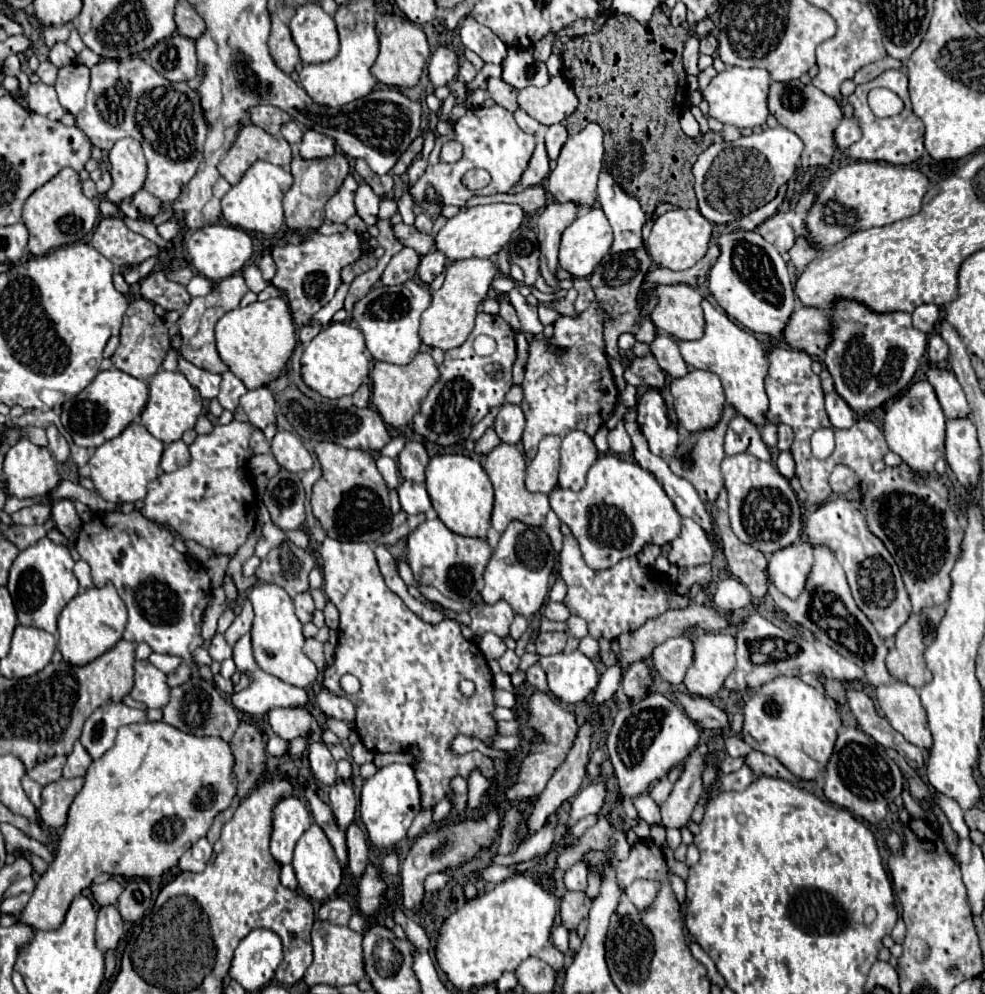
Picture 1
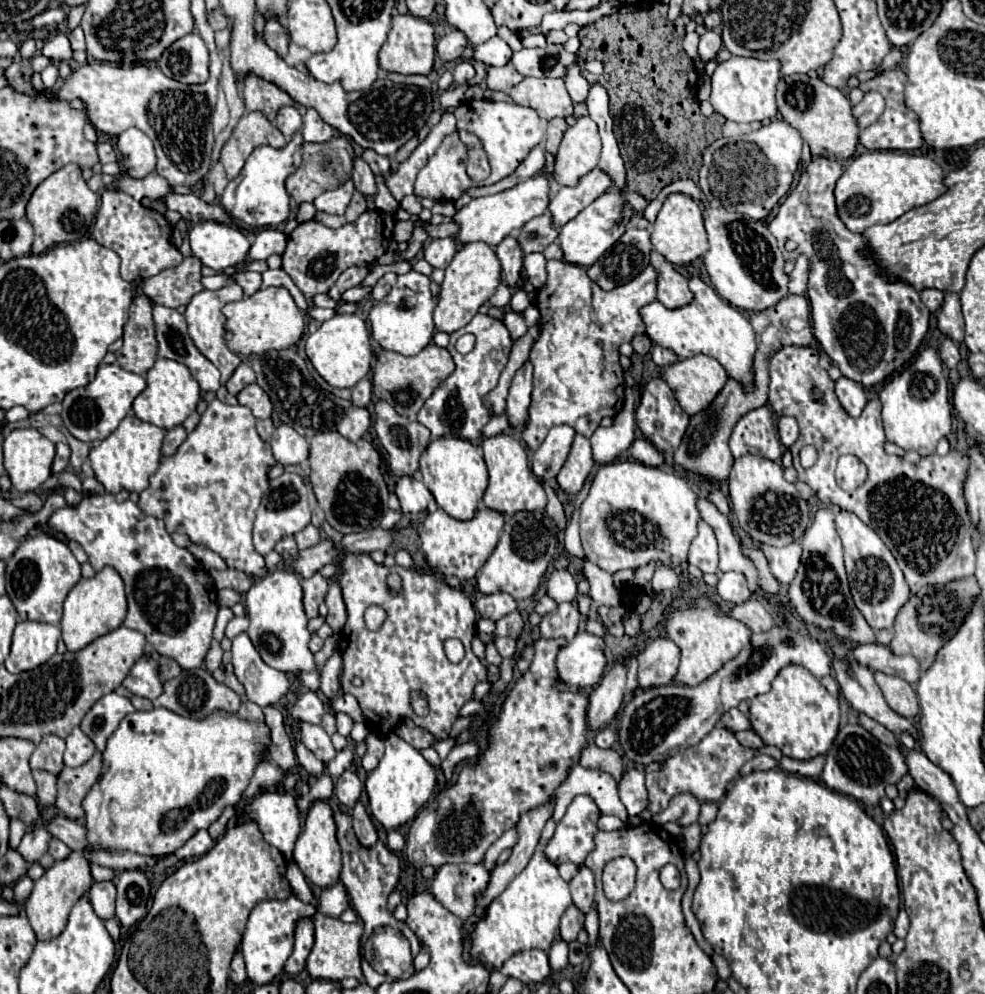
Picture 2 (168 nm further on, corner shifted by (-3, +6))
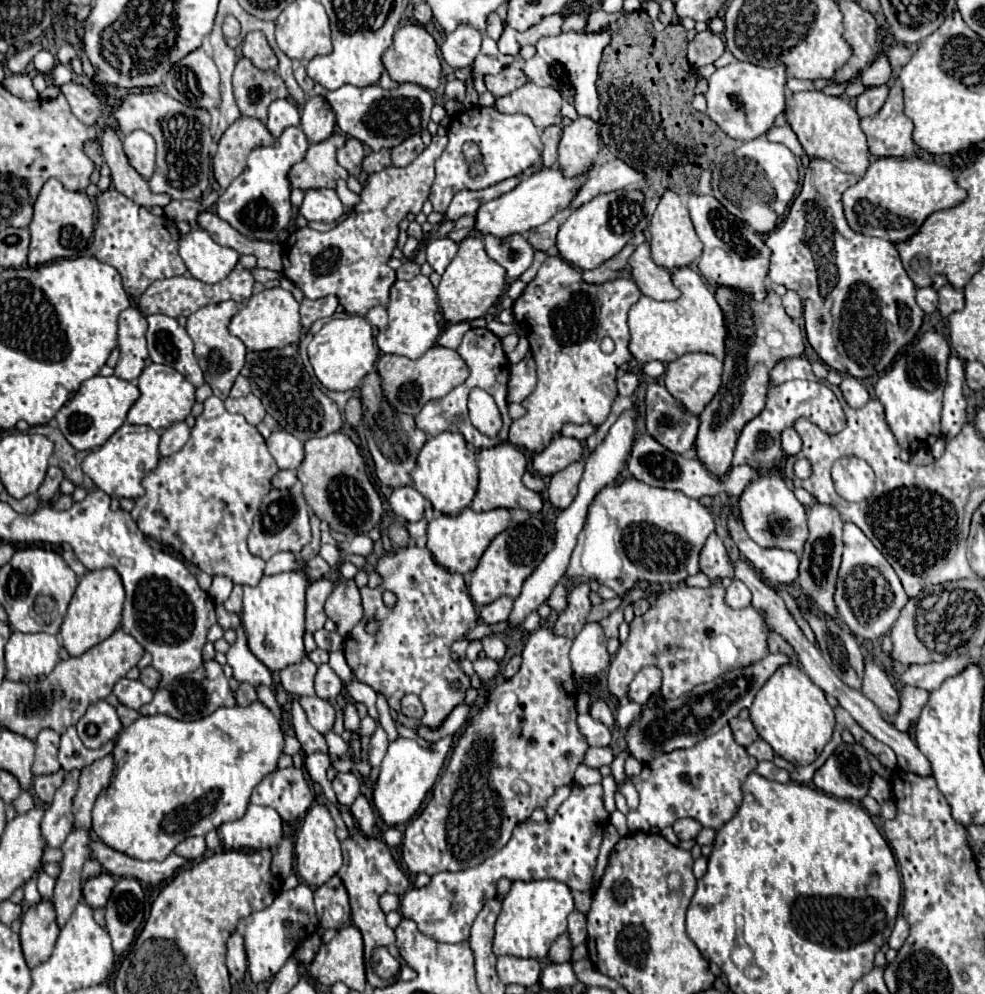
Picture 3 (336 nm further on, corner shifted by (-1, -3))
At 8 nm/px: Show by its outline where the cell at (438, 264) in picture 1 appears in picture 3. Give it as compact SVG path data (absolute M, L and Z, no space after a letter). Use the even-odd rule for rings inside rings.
M438 238L426 246L426 262L434 268L434 272L444 274L448 264L458 252L458 244L450 238Z

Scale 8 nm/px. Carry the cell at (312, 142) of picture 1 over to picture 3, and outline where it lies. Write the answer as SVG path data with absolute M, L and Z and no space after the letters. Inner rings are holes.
M320 94L310 96L304 104L302 110L302 122L300 128L306 134L308 142L324 142L326 138L330 138L334 134L334 114L332 108L324 102L324 98Z

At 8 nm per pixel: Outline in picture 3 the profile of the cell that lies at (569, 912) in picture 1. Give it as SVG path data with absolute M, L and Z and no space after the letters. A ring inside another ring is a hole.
M564 932L556 938L556 942L552 944L550 952L548 952L548 958L552 962L568 962L572 956L572 942L570 942L570 936Z

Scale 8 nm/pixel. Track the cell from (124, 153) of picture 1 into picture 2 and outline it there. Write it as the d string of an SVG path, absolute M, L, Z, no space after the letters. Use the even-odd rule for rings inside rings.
M132 127L124 133L120 133L118 135L118 149L122 155L124 167L130 171L132 177L140 179L140 177L146 177L148 173L154 171L154 167L156 167L154 143L140 129Z

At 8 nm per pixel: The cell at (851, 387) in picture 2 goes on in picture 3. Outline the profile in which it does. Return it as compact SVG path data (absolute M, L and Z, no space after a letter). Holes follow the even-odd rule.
M846 376L842 380L840 390L842 390L842 396L844 396L844 400L848 402L850 408L862 408L868 402L868 398L870 398L868 390L862 386L862 382L858 382L852 376Z

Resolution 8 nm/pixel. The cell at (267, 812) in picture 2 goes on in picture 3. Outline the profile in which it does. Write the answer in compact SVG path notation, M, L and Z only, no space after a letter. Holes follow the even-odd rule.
M250 804L240 820L226 822L218 828L220 840L234 850L274 850L282 844L284 822L280 814L268 806Z

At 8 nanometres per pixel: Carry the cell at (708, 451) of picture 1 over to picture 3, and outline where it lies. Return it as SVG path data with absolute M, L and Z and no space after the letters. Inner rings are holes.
M716 288L716 300L726 316L728 338L726 338L726 360L724 360L724 376L718 394L704 408L700 418L700 428L696 436L696 458L714 474L726 476L730 472L732 452L738 440L740 430L752 418L756 418L766 404L768 394L768 372L782 358L800 356L804 352L804 336L802 328L786 314L780 296L772 290L768 292L768 302L752 302L752 298L744 298L744 294L736 294L736 290Z

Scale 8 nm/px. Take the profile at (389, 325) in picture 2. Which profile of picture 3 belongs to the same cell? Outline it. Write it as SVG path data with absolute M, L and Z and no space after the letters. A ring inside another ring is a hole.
M418 274L414 280L408 280L408 282L396 280L390 290L388 326L386 326L386 330L378 332L378 336L376 336L376 344L378 344L380 352L418 360L426 350L430 350L436 344L436 340L440 336L436 312L438 312L436 292L426 276Z

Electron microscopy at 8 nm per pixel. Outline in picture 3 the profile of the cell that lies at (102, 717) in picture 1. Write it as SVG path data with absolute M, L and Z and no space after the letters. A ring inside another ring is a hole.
M98 700L88 706L86 714L76 724L78 736L86 748L98 750L108 740L114 740L122 730L122 722L116 714L116 708L110 706L106 700Z

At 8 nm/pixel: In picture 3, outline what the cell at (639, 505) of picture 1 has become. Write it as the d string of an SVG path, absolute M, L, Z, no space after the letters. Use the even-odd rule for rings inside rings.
M626 478L620 484L604 486L594 496L566 574L570 578L582 576L586 580L598 580L600 584L606 584L608 588L618 592L618 596L624 596L628 590L634 588L636 582L642 580L676 586L698 572L698 554L710 532L714 532L712 514L698 500L688 498L678 490L656 488L636 478Z

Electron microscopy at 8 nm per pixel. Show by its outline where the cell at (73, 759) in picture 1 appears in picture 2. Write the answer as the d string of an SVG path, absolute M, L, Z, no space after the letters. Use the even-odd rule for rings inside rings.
M74 727L72 733L66 737L66 751L64 751L64 765L66 767L80 767L94 755L94 743L82 733L80 727Z

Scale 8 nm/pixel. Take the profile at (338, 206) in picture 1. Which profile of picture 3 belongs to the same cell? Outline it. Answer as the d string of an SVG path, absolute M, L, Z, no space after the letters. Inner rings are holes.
M308 190L300 208L300 214L306 220L316 220L316 222L326 222L332 224L336 222L344 212L344 206L336 194L336 190Z

